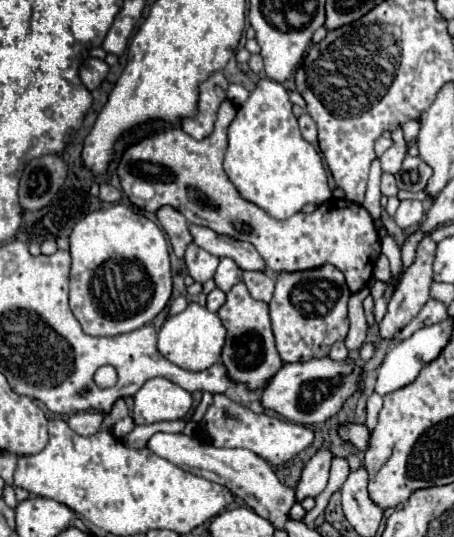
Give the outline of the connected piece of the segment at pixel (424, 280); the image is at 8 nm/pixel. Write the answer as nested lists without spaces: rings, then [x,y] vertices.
[[[426,236],[416,252],[416,262],[402,274],[402,280],[388,304],[388,312],[380,322],[380,336],[384,340],[394,338],[430,300],[434,252],[436,242]]]

